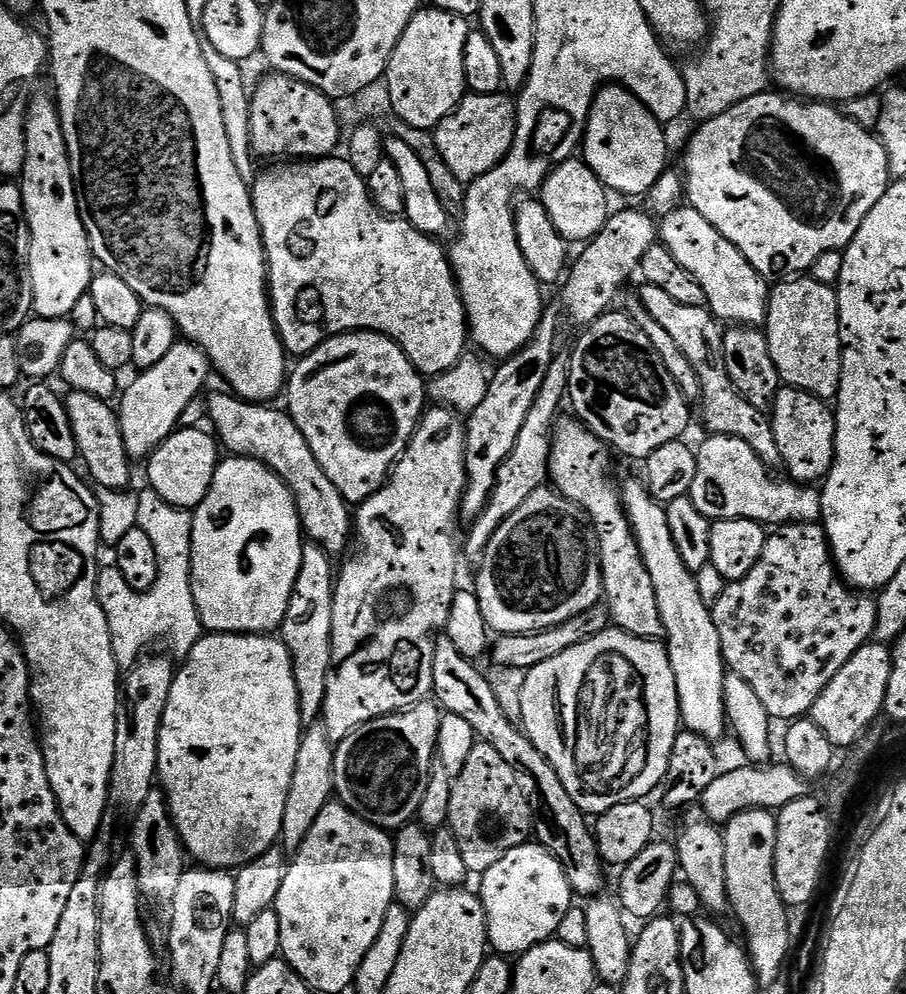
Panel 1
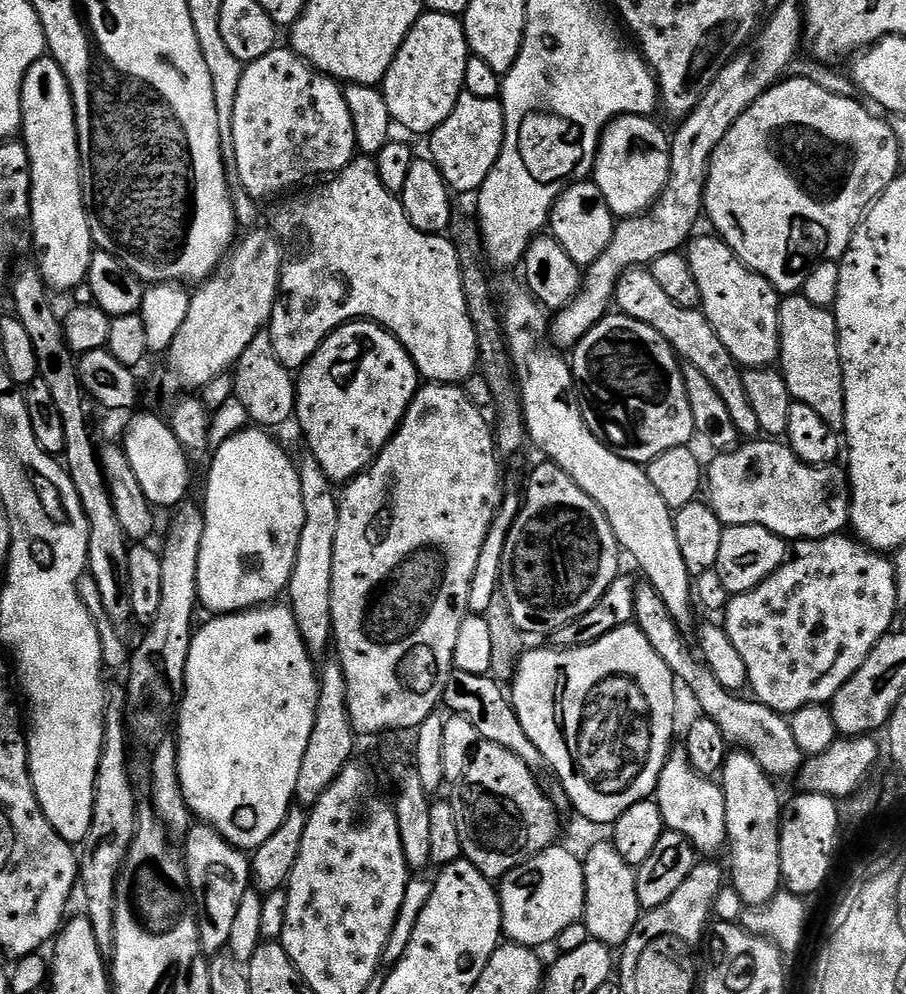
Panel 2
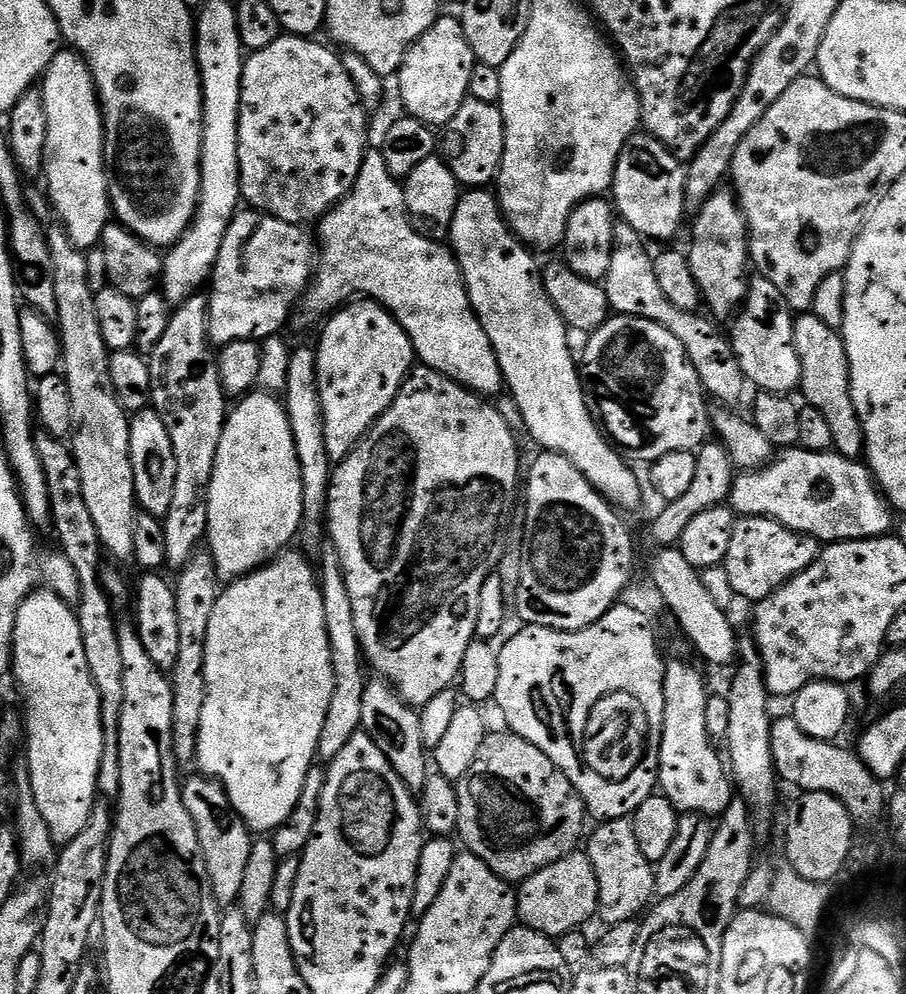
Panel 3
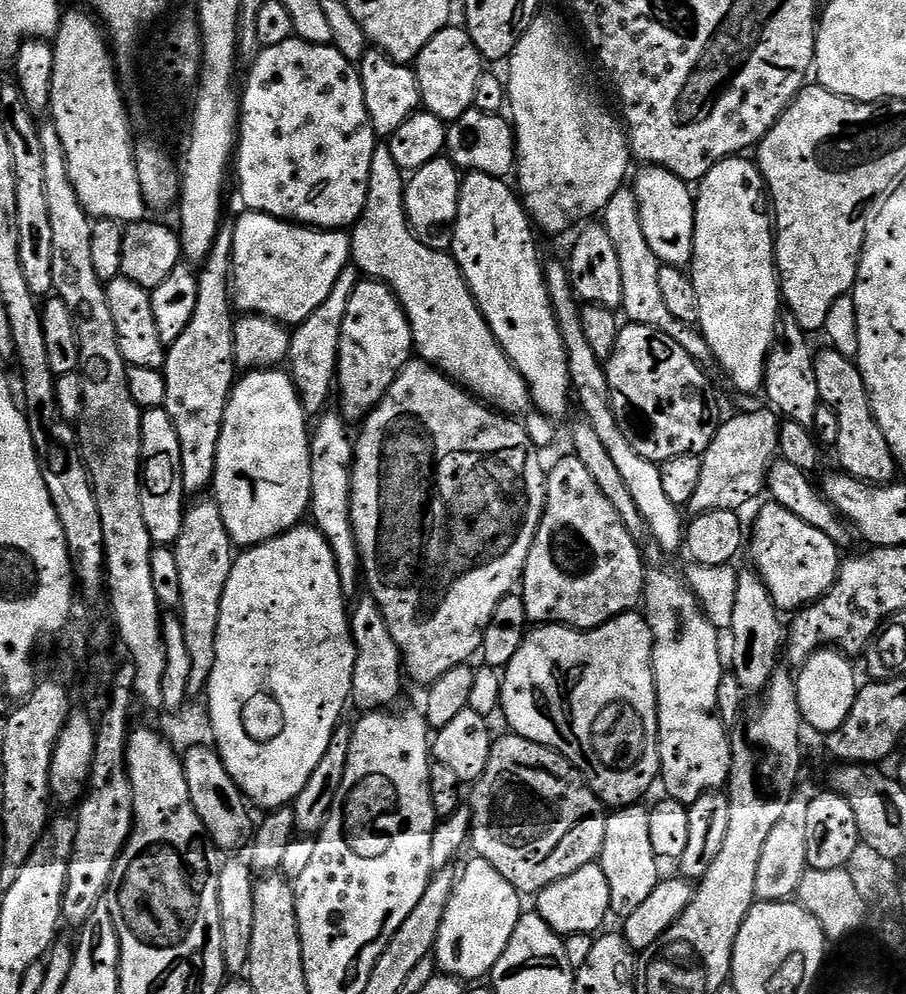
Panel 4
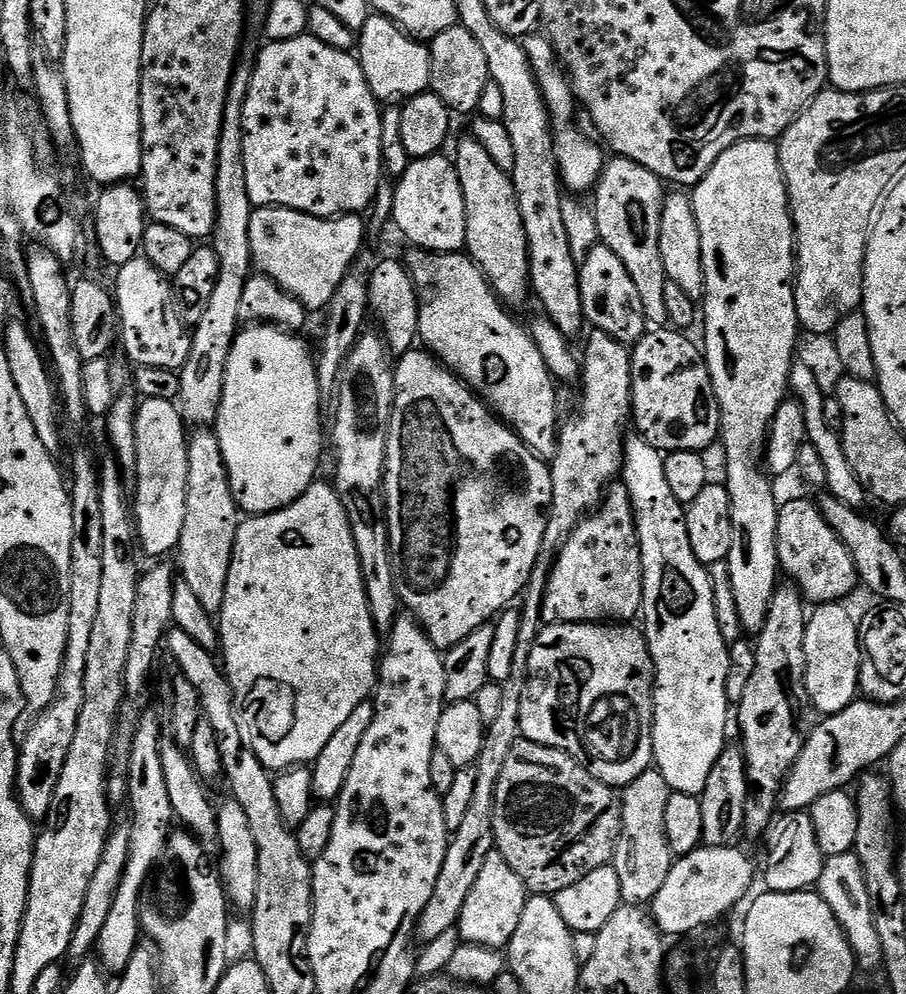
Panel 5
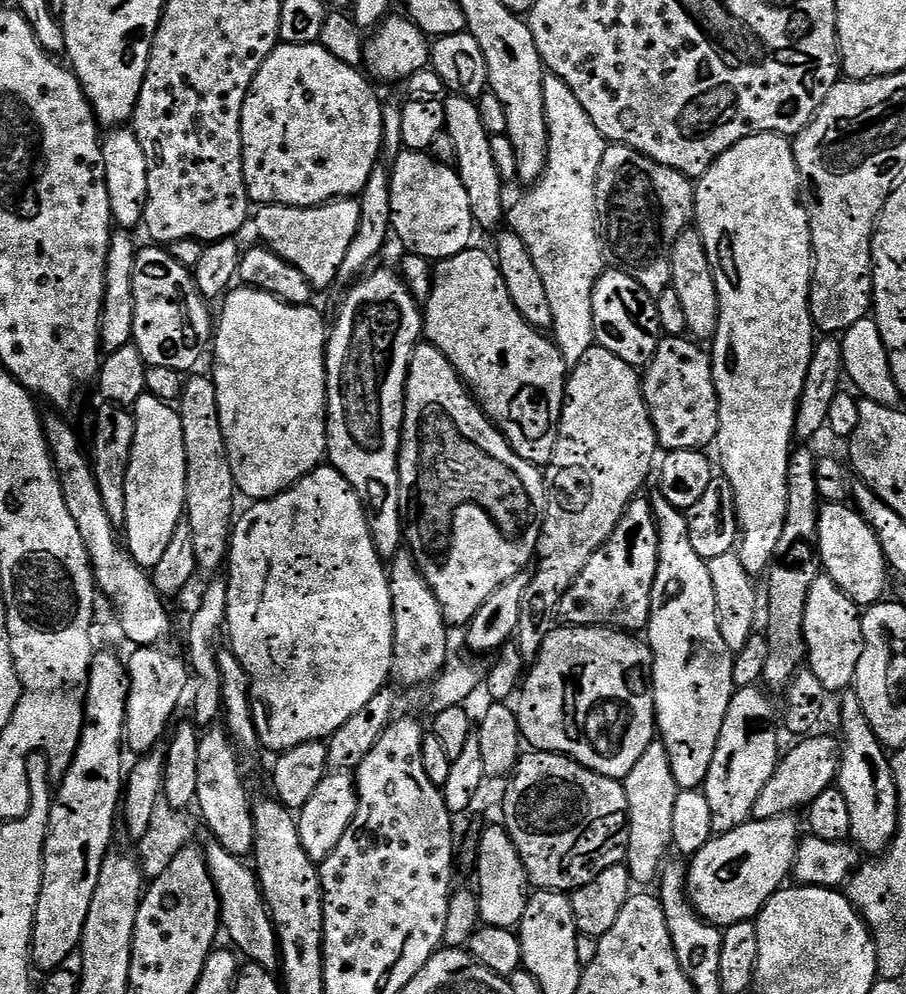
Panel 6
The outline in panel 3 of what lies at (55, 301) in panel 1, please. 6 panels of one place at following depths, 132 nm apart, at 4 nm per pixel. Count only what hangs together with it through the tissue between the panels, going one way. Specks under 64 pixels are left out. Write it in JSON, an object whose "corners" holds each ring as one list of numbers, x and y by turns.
{"corners":[[61,50,50,62,47,72,42,77,42,99,46,110,46,122,48,123,48,154,46,157,46,177,48,176,48,192,52,195,52,204,56,207,56,212,60,215,59,223,62,225,68,236,75,242,77,248,81,250,91,250,101,243,104,235,104,227,110,222,110,197,108,185,110,183,110,173,104,158,104,118,100,111,100,97,96,95,96,84,92,81,92,71,88,68,88,63,80,57,80,53,75,50]]}

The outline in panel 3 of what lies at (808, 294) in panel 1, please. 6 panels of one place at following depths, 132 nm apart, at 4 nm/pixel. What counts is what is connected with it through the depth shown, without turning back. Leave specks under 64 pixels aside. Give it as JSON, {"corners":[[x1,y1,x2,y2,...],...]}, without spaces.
{"corners":[[811,314,797,315,795,321,794,340,802,366,799,391,808,399,805,400,807,407,822,410,822,416,830,422,834,433,832,448,848,460,859,461,864,456,864,426,852,397,844,337,837,329,826,326,822,318]]}

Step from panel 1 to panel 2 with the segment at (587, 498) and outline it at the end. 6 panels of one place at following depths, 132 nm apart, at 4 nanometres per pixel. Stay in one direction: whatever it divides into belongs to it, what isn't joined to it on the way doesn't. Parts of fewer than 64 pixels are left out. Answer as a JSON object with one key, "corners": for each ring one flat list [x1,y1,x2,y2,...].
{"corners":[[647,582,641,583,636,589,634,623,646,634,650,646,654,646,654,650,658,650,658,654,666,662,666,666,672,671,672,675,676,677,677,681,683,687,685,684,692,691,697,706,701,708,699,711,714,722,718,722,718,728,722,730,724,739,728,741,729,745,751,752,758,764,773,778,795,777,799,773,806,757,798,746,798,742,794,742,794,730,789,717,775,712,770,706,761,704,755,698,743,700,743,695,730,692,726,686,722,686,722,682,718,682,718,678,714,678,714,674,703,659,698,658,697,649,693,645,692,648,688,645,688,640,684,637,687,635,670,614,670,610,666,610,666,602]]}

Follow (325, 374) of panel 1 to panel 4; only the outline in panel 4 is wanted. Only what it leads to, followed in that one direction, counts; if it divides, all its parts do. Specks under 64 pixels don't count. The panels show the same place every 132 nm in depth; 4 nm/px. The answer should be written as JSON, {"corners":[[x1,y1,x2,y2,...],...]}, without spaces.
{"corners":[[371,278,361,279,358,284,354,286,353,293,350,294,349,302,346,305,345,320,342,322,342,330,340,336,340,356,337,358,336,378,335,383,338,385,338,396,340,392,340,405,338,405,339,411,342,413,345,420,349,422,363,421,367,417,368,413,384,399,386,393,390,390,390,386,398,378,398,374,408,365,409,360,413,359,414,345,412,342,412,327,408,321,408,314,404,308,400,305,400,300,392,293,392,289,388,285,384,284,380,280,374,280]]}

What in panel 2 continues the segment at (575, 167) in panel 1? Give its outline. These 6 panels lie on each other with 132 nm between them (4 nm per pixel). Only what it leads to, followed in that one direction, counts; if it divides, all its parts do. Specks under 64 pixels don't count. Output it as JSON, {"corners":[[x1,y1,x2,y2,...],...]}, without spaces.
{"corners":[[591,179,577,180,556,198,550,217,550,235,564,247,570,258,574,258,576,264,587,266,599,258,606,246,610,246,617,223,617,217,613,216,596,183]]}

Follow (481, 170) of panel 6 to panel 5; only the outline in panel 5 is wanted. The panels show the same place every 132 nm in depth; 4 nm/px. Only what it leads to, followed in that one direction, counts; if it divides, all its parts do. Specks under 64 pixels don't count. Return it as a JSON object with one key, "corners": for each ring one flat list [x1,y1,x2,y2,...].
{"corners":[[468,134,456,148,454,180,460,183,460,196,464,199,462,244,468,247,465,248,467,255,484,272,485,278,505,305,513,306,529,299,528,243,511,175,502,171,494,158,486,154,482,142]]}

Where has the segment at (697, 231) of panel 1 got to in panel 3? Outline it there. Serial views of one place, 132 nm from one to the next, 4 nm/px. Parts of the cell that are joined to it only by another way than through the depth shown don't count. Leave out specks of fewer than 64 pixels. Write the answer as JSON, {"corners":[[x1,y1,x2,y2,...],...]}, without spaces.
{"corners":[[757,275,748,285,748,297,735,320,730,339,734,354,744,371,745,381,760,392,795,393,800,386,802,366,794,340,794,313,786,298,782,298,782,290,778,290,778,286,774,286,774,282,765,276]]}

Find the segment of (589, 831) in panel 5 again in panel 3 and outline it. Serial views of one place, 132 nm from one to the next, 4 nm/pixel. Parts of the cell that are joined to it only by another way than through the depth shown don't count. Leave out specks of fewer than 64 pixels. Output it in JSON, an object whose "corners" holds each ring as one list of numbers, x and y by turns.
{"corners":[[510,730,503,731,489,731,482,742,482,750,478,750,478,758,474,758,474,766,470,766,468,773,458,781,458,836,464,839,463,847,482,858,494,874,509,882,523,882,538,870,577,851,586,836,584,823,589,823,590,817,584,799,570,778,566,778,538,746]]}

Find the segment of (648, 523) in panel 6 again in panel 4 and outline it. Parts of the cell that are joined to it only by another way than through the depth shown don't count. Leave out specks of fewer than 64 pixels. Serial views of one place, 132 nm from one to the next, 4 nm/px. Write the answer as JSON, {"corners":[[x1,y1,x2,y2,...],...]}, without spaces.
{"corners":[[568,454,546,472,546,506,540,519,522,577,522,595,529,621,540,626,567,626,577,630,599,628,607,620,631,612,641,603,646,583,646,567,640,557,641,545,623,525,618,511,611,505,590,470,578,456]]}

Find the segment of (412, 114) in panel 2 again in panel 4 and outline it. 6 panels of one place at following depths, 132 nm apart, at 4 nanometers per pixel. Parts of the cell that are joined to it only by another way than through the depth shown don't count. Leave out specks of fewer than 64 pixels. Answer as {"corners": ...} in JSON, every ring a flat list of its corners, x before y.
{"corners":[[449,26,443,28,438,34,434,34,434,38,430,38,430,42,426,42,424,49,416,56,414,71,417,84,420,87,421,105,427,111,433,112,439,120,451,122,462,118,462,114,466,114,469,108,474,105,474,90,478,86,478,78,482,71,482,57,474,46,474,42,467,30,463,27]]}

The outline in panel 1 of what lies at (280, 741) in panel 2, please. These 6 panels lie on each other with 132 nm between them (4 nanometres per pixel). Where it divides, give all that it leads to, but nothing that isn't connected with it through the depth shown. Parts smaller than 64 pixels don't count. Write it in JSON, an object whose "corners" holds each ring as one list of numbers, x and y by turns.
{"corners":[[218,632,204,634,198,643,183,657,176,677,170,688,170,698,166,704,166,714,162,720,162,730,158,738,158,777,159,787,168,798,168,809,180,840,184,843,184,851,192,856,197,865,205,868,221,870,239,870,254,858,270,850,281,839,283,830,283,814,286,812,287,795,290,794,291,779,294,778,295,763,302,737,302,721,300,718,300,698,298,682,292,655,283,640,272,634,241,634,239,632]]}

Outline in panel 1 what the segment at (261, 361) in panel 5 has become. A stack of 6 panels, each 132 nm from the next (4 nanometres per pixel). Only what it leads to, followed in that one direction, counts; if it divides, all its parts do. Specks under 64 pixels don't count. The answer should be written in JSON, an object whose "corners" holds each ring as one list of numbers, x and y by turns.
{"corners":[[245,456,221,459,206,498,192,512,192,593,203,631,275,633,286,618,303,548,300,515,284,479,267,464]]}

